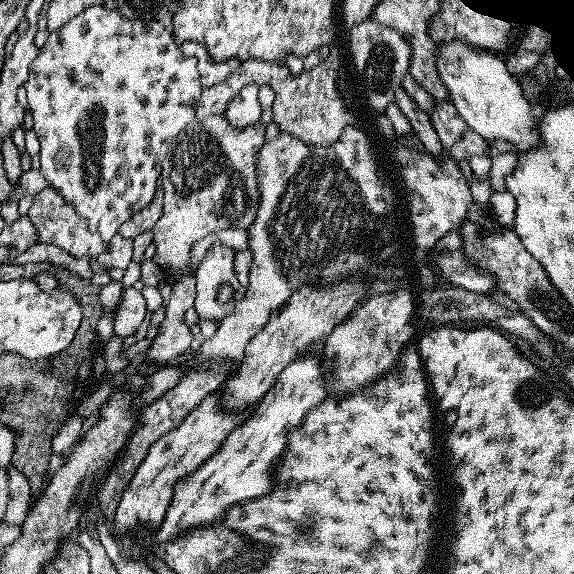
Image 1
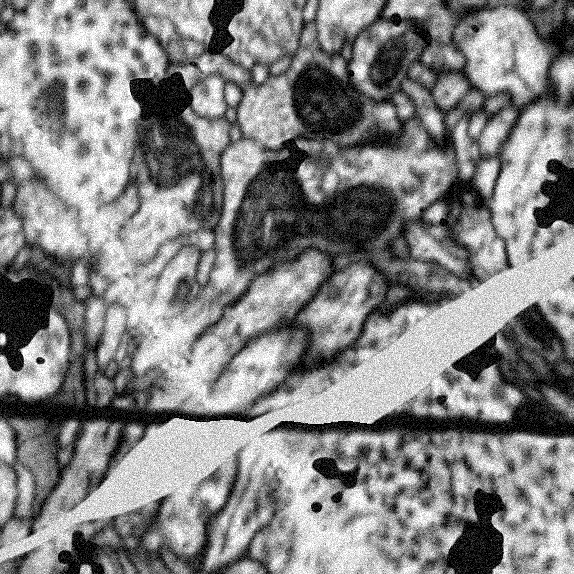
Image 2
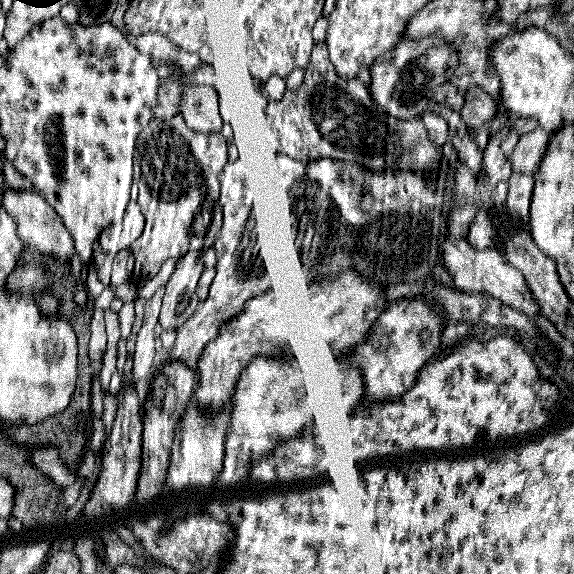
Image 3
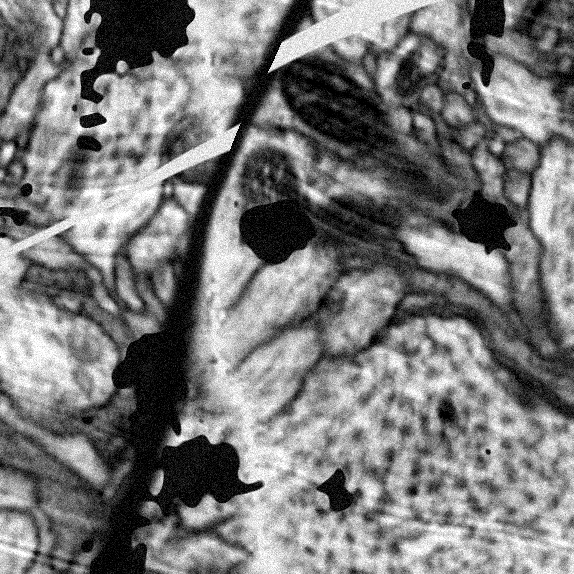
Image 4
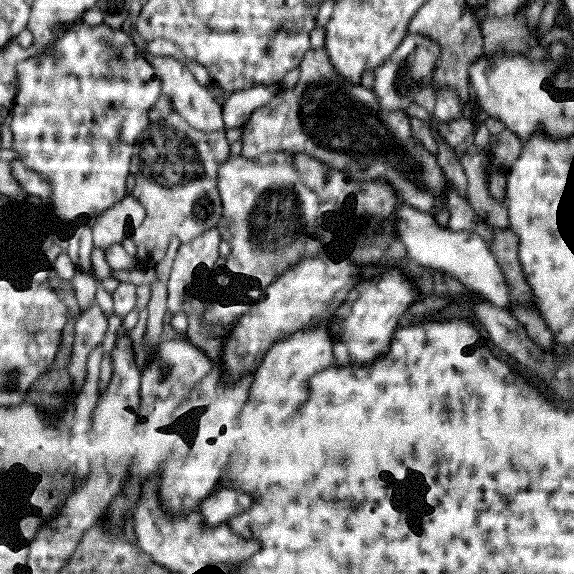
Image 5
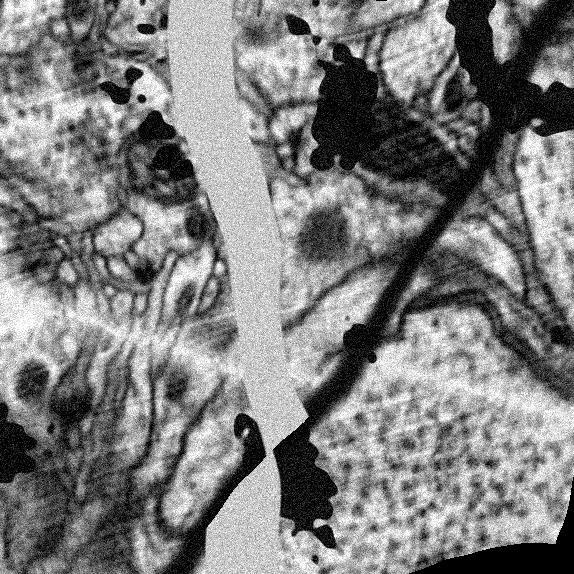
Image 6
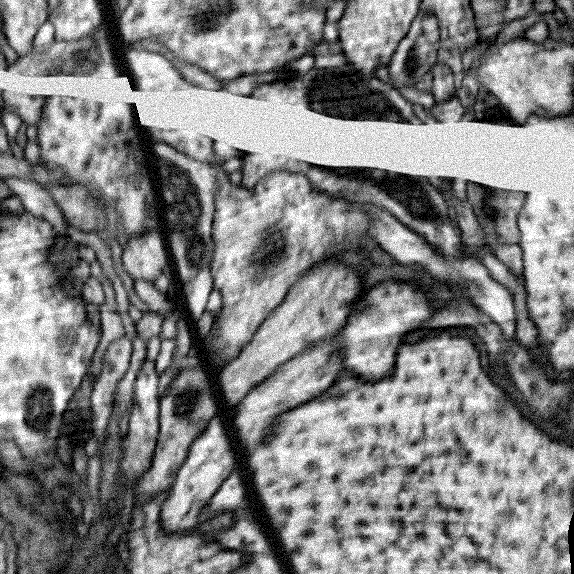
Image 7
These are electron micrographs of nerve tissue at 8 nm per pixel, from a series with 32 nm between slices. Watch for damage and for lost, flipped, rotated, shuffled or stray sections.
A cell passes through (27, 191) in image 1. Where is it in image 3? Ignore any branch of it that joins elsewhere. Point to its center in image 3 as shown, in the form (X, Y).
(11, 175)

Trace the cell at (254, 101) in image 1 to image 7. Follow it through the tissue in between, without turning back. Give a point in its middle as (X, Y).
(155, 81)

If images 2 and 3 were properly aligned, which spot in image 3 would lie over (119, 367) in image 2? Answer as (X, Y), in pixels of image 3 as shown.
(120, 377)

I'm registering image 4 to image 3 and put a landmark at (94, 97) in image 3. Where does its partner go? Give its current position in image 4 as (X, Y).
(132, 103)

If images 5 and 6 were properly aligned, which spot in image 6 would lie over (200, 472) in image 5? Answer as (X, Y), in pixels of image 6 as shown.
(200, 496)

